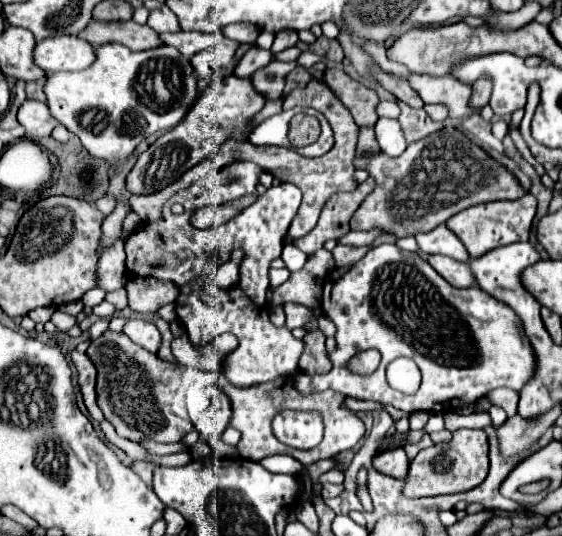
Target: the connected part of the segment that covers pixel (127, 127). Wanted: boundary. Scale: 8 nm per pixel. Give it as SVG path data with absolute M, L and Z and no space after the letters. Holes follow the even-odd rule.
M109 42L95 48L95 56L95 64L91 64L87 70L49 74L43 90L51 116L69 132L77 134L87 152L107 160L109 174L113 174L113 168L127 160L141 140L157 130L175 126L183 118L185 110L189 110L189 106L195 102L197 76L189 58L185 58L175 46L167 44L133 52L127 46ZM155 78L161 78L163 84L163 110L149 110L159 108L159 102L155 102L153 96L153 92L159 92Z

